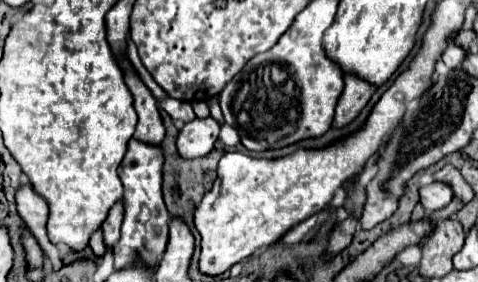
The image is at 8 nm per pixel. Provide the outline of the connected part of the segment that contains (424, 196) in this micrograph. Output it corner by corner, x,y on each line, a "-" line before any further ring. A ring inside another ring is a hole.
432,182
430,186
420,188
420,204
424,206
426,212
442,210
444,206
450,204
450,200
452,200
452,190
444,182

